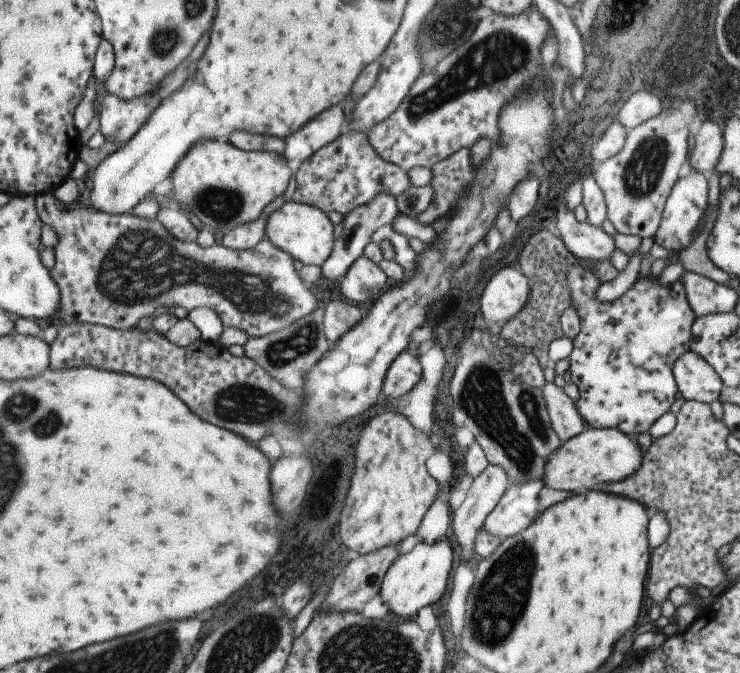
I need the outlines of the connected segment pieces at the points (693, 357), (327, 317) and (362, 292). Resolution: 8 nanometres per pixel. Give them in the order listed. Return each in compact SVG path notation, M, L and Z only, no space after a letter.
M691 350L679 355L671 369L676 389L685 401L702 403L719 400L723 384L717 373L701 356Z
M343 300L326 303L322 320L325 338L334 343L349 328L354 327L361 317L359 308L353 304Z
M361 255L342 276L339 290L345 298L363 303L367 300L374 301L389 284L389 278L385 277L377 263Z

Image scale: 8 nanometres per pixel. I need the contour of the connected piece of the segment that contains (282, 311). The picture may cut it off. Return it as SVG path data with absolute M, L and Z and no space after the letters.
M52 192L41 193L34 197L34 205L42 224L52 225L57 237L56 247L54 248L53 267L48 270L48 273L60 292L60 303L58 304L58 311L54 316L58 325L65 323L87 323L88 325L101 325L102 327L115 330L127 330L135 327L135 323L139 318L151 315L155 312L155 308L159 308L160 306L168 311L175 306L181 306L181 308L185 308L187 311L203 307L215 313L221 321L222 326L233 326L233 328L245 332L248 338L261 338L266 334L281 330L285 325L291 324L297 319L303 318L317 307L315 295L307 288L308 286L304 284L302 278L293 269L292 256L278 249L265 238L261 239L253 248L238 251L221 245L219 241L216 241L210 247L202 248L195 241L188 243L172 237L155 219L141 219L129 213L107 215L103 211L90 210L89 207L71 209L66 207L64 210L59 210L59 208L53 205L53 199Z

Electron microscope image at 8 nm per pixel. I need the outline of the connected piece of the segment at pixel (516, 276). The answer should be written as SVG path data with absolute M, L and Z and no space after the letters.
M515 267L500 268L487 280L480 296L481 324L488 325L516 318L528 299L528 278Z

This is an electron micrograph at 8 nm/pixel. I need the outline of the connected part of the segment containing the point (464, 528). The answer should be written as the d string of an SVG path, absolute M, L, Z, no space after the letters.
M495 464L487 465L483 471L476 476L467 490L466 497L460 506L452 512L452 519L450 522L455 542L459 546L460 562L466 562L467 566L474 565L477 556L474 552L474 538L477 531L481 528L483 519L487 513L495 506L499 497L508 486L508 476L500 466Z

